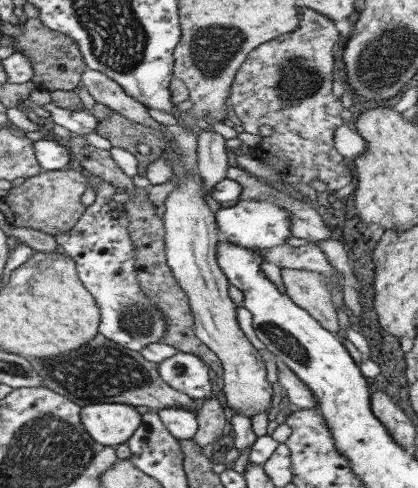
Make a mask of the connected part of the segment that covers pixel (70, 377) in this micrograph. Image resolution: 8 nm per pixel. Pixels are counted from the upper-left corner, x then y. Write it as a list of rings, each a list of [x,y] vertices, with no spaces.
[[[96,333],[82,347],[66,351],[50,359],[26,358],[40,375],[42,387],[67,397],[80,407],[90,404],[126,404],[147,406],[151,410],[180,408],[196,414],[198,402],[183,392],[174,390],[160,378],[157,364],[148,362],[139,351],[124,348],[100,333]]]

